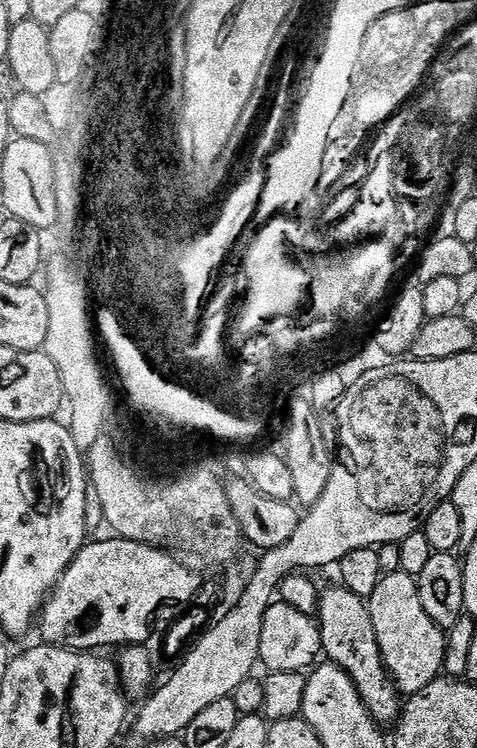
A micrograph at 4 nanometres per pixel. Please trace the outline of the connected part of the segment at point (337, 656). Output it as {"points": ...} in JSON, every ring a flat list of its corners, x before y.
{"points":[[343,586,325,587,320,593,320,646,323,655,336,664,354,682,366,710,373,720,381,726,391,725,400,715,402,707,401,693,396,691,396,683,382,662,378,650,378,638,374,634,374,622,365,597,346,590]]}

